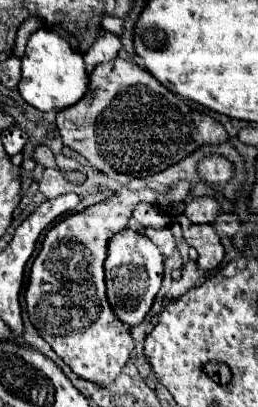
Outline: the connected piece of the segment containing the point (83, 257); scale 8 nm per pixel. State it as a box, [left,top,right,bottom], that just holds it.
[25,180,189,388]

